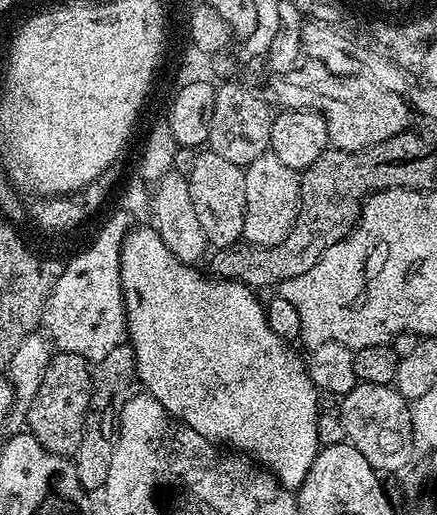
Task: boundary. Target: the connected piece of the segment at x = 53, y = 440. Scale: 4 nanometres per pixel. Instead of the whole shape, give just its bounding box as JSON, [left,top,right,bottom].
[25,351,92,451]

